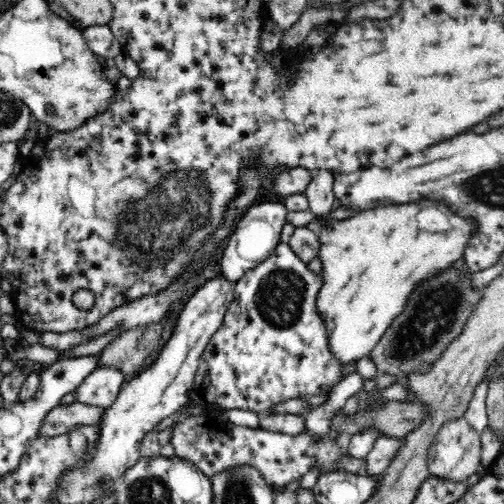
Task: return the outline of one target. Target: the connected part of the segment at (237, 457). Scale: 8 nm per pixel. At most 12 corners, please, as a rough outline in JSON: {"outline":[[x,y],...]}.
{"outline":[[188,417],[170,441],[210,478],[253,461],[273,487],[338,464],[333,436],[315,442]]}

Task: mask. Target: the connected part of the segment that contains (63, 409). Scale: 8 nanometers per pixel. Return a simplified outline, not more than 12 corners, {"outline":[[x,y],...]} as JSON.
{"outline":[[79,402],[46,413],[38,437],[100,423],[104,408]]}

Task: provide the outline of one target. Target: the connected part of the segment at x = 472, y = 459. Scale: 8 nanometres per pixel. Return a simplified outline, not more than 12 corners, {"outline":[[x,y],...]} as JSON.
{"outline":[[463,416],[433,436],[432,476],[466,481],[481,464],[481,434]]}

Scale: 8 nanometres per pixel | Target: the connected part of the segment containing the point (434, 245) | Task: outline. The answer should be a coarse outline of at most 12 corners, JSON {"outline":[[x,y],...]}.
{"outline":[[420,199],[334,218],[316,305],[340,365],[374,350],[478,223]]}

